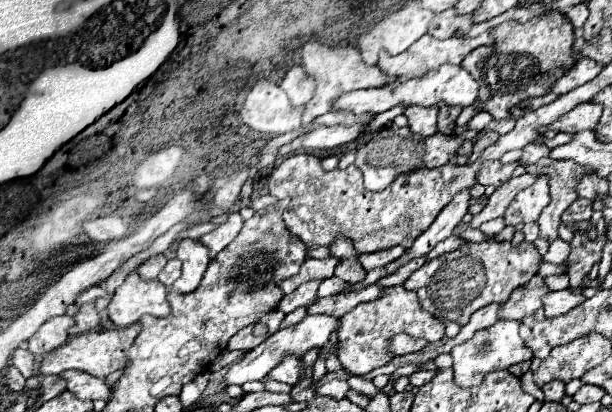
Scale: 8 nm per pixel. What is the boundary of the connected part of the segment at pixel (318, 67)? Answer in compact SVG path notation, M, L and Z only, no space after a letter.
M307 42L301 50L301 56L303 56L305 72L317 84L315 96L305 106L305 116L303 116L305 126L309 126L307 122L311 122L315 116L329 112L333 100L337 100L337 96L345 92L353 92L359 88L383 88L391 84L391 76L385 76L377 66L367 66L361 54L357 52L357 48L327 48L327 46L321 46L319 42Z

